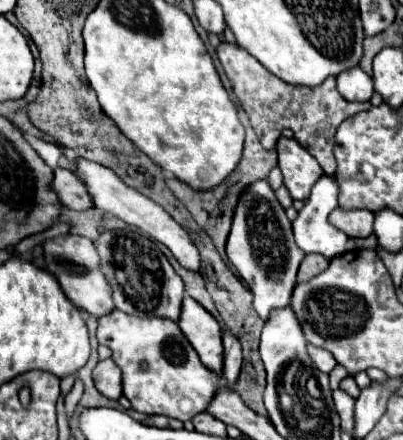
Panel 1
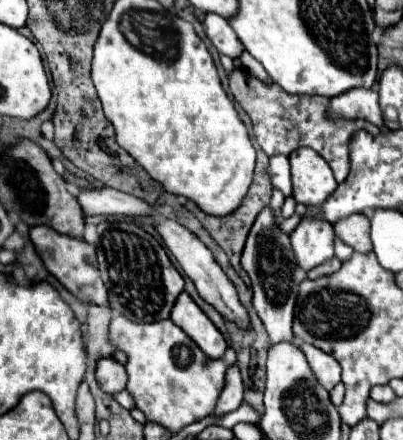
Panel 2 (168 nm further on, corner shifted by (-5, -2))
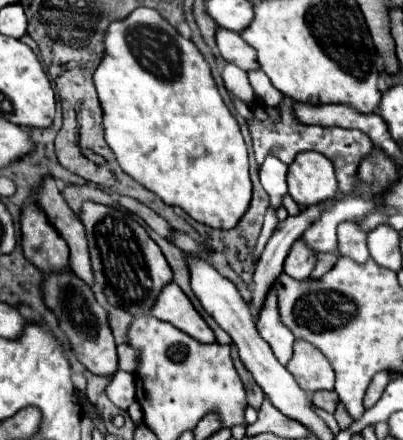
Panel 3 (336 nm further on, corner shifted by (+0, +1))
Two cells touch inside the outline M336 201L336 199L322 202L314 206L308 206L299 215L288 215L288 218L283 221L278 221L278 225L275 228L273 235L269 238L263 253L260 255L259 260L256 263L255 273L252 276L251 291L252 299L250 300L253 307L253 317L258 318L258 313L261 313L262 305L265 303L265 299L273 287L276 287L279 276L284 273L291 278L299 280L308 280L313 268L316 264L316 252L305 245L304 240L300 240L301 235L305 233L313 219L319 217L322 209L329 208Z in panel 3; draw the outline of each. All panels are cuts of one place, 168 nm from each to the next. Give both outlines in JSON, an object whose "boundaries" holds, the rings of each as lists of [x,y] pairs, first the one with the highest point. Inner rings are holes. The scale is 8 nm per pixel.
{"boundaries":[[[[333,199],[314,206],[308,206],[307,209],[303,210],[299,215],[288,215],[286,220],[278,221],[278,225],[272,233],[273,235],[269,238],[267,245],[265,245],[265,249],[263,249],[263,253],[260,255],[260,258],[256,263],[255,273],[252,276],[252,299],[250,300],[250,303],[253,307],[252,315],[254,319],[257,319],[258,313],[261,313],[262,305],[264,305],[270,289],[276,287],[278,278],[283,273],[285,257],[287,257],[287,253],[289,253],[289,250],[293,247],[294,242],[301,238],[301,235],[305,233],[305,229],[307,229],[311,222],[313,222],[313,219],[319,217],[322,209],[329,208],[329,206],[332,206],[335,201],[336,199]]],[[[297,239],[285,257],[283,273],[297,281],[308,280],[315,264],[316,252],[304,240]]]]}

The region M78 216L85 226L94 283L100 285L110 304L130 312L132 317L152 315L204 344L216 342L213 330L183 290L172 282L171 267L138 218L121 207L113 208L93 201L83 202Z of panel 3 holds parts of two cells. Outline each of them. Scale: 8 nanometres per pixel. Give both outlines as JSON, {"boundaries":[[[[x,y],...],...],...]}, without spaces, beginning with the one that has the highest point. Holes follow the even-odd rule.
{"boundaries":[[[[86,201],[78,216],[85,226],[95,285],[100,285],[110,304],[130,312],[132,317],[150,315],[159,292],[173,278],[158,244],[139,224],[139,219],[121,207]]],[[[171,281],[159,292],[150,315],[161,322],[168,322],[204,344],[216,342],[215,333],[187,297],[176,282]]]]}

